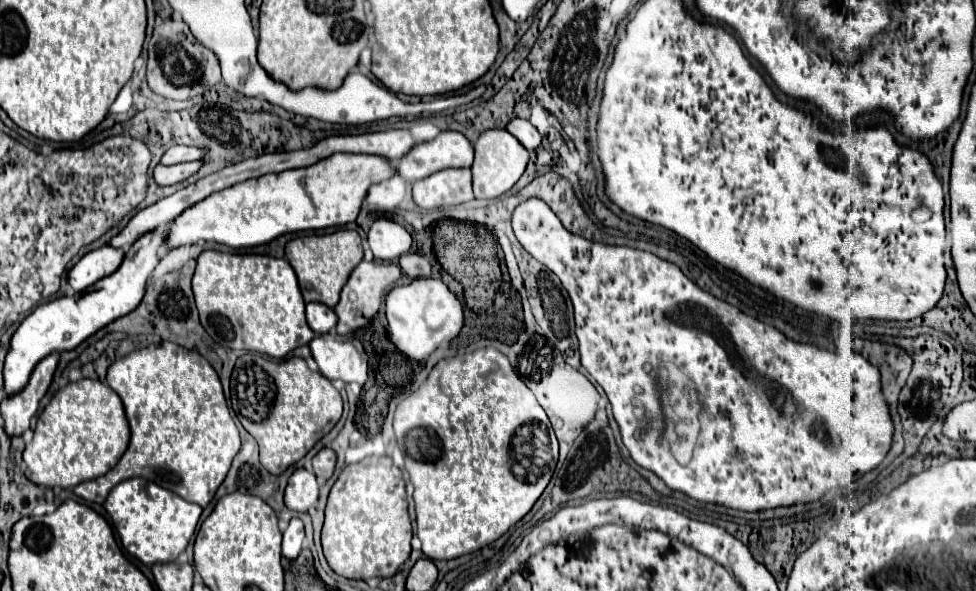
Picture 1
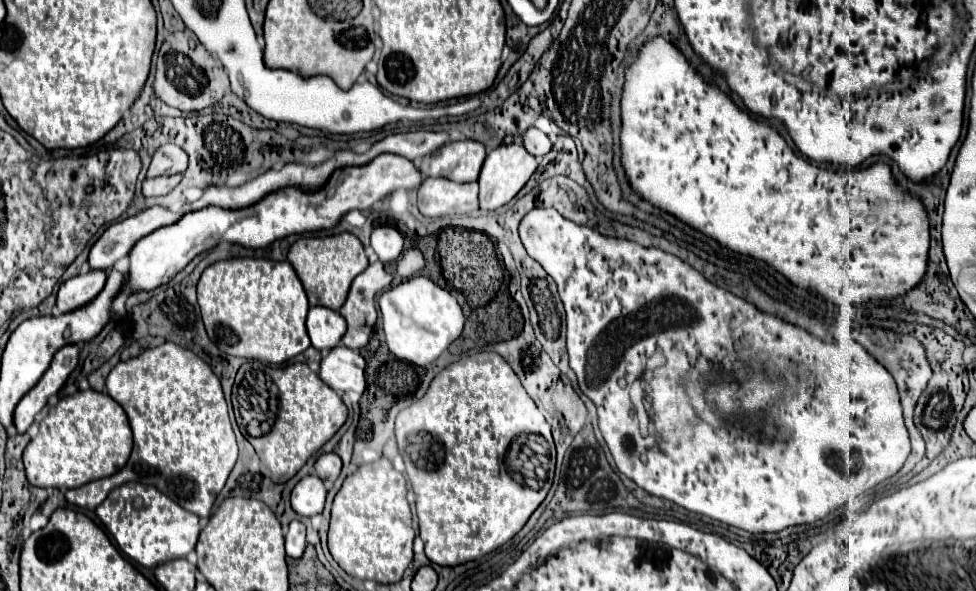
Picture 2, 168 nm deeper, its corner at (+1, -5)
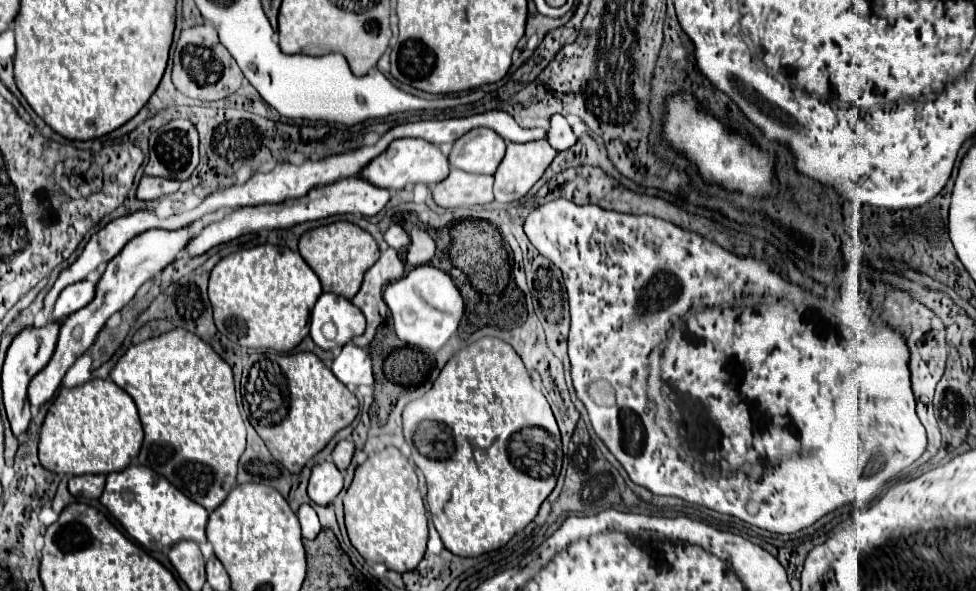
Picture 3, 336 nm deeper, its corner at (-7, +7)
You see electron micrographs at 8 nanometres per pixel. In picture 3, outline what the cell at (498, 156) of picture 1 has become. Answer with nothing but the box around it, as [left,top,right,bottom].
[494,140,556,202]

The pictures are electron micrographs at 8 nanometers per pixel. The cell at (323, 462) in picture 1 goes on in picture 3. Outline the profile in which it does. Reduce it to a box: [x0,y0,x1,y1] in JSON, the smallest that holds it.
[332,440,354,472]

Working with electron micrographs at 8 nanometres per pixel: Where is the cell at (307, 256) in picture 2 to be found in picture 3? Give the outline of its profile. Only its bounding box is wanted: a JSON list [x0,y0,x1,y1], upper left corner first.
[298,220,380,300]

